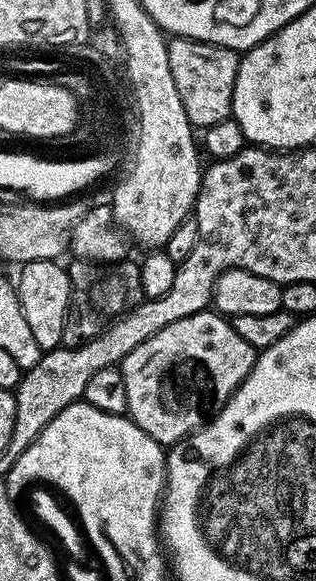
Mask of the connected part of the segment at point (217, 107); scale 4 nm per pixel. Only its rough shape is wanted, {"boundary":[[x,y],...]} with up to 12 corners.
{"boundary":[[178,37],[169,69],[192,127],[232,118],[240,56]]}

